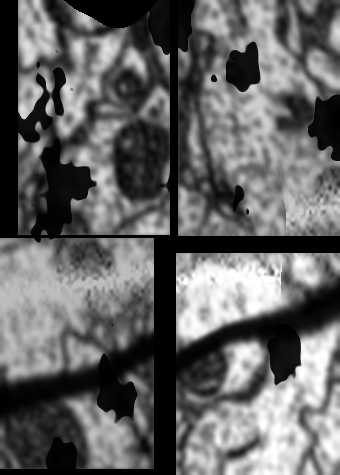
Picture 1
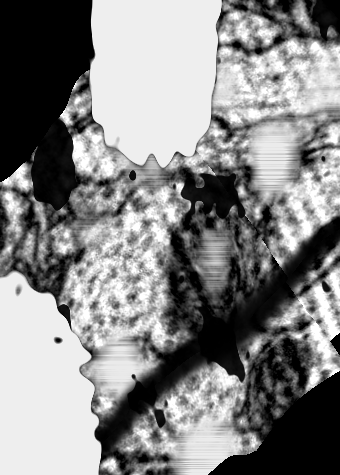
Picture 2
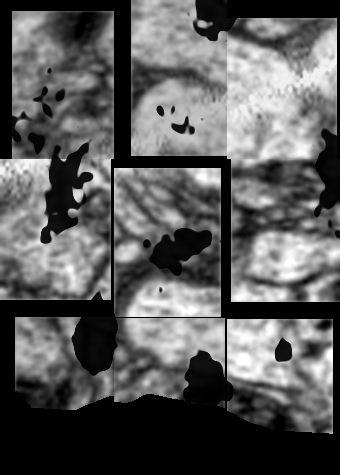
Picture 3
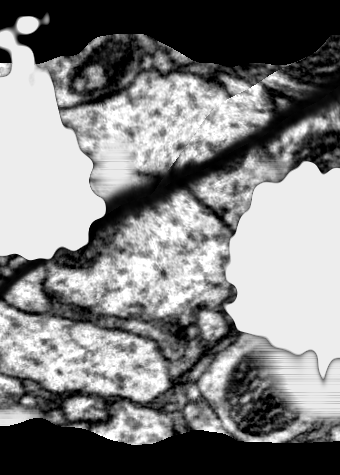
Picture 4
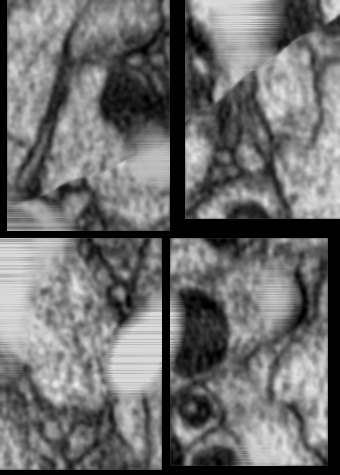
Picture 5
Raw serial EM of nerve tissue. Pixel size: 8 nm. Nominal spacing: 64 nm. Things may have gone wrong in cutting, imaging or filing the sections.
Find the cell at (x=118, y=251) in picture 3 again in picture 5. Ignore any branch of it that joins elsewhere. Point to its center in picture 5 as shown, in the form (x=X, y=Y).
(x=252, y=161)

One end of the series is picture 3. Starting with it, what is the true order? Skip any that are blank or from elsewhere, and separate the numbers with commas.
3, 5, 4, 1, 2

